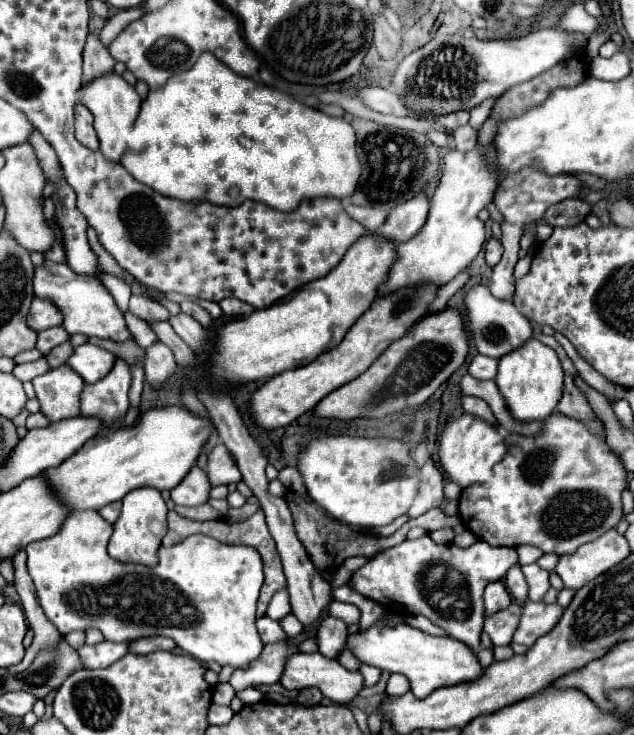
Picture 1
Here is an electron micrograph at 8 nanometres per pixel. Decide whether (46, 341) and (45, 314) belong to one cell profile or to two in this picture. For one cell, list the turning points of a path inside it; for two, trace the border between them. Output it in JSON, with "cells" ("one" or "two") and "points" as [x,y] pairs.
{"cells":"two","points":[[38,332],[43,331],[44,329],[49,329],[50,327],[62,325]]}

